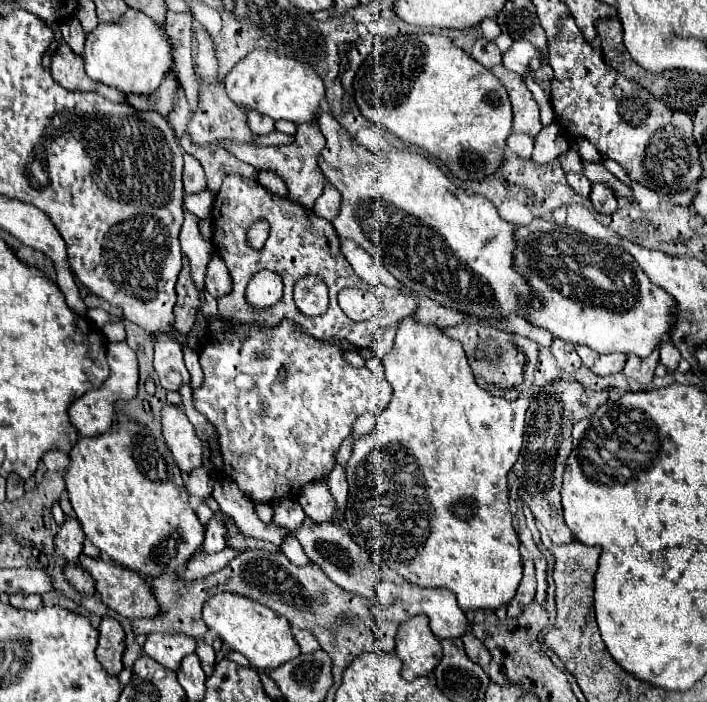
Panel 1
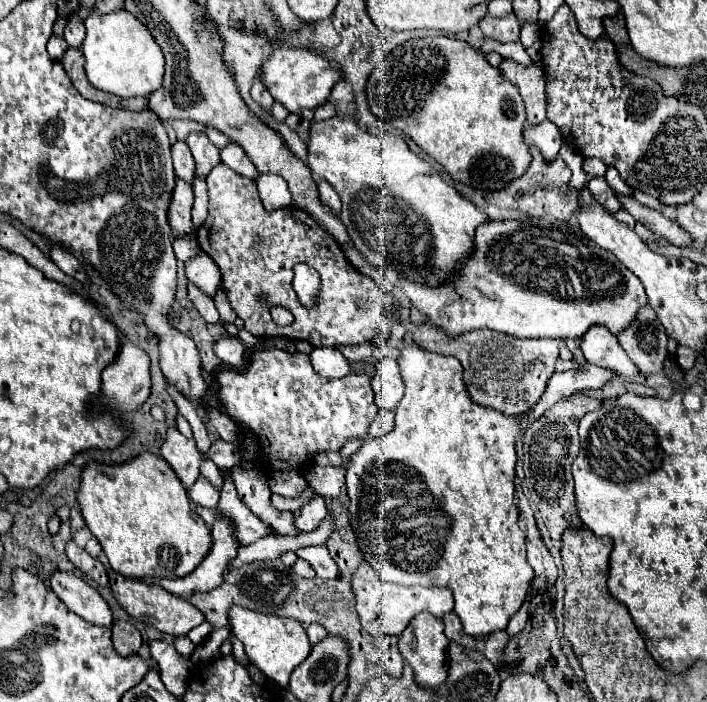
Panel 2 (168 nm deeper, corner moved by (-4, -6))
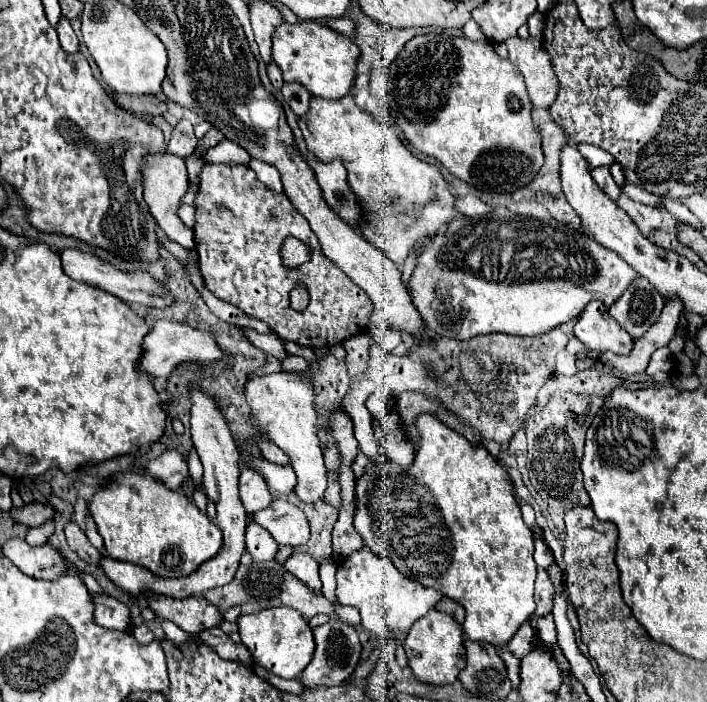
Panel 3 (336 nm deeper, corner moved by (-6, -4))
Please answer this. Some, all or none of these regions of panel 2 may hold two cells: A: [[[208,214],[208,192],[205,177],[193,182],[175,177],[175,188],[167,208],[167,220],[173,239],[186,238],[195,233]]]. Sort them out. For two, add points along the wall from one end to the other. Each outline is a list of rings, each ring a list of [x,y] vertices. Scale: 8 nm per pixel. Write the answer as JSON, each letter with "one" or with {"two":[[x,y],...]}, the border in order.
{"A":{"two":[[191,183],[193,204],[190,215],[192,224],[196,227]]}}

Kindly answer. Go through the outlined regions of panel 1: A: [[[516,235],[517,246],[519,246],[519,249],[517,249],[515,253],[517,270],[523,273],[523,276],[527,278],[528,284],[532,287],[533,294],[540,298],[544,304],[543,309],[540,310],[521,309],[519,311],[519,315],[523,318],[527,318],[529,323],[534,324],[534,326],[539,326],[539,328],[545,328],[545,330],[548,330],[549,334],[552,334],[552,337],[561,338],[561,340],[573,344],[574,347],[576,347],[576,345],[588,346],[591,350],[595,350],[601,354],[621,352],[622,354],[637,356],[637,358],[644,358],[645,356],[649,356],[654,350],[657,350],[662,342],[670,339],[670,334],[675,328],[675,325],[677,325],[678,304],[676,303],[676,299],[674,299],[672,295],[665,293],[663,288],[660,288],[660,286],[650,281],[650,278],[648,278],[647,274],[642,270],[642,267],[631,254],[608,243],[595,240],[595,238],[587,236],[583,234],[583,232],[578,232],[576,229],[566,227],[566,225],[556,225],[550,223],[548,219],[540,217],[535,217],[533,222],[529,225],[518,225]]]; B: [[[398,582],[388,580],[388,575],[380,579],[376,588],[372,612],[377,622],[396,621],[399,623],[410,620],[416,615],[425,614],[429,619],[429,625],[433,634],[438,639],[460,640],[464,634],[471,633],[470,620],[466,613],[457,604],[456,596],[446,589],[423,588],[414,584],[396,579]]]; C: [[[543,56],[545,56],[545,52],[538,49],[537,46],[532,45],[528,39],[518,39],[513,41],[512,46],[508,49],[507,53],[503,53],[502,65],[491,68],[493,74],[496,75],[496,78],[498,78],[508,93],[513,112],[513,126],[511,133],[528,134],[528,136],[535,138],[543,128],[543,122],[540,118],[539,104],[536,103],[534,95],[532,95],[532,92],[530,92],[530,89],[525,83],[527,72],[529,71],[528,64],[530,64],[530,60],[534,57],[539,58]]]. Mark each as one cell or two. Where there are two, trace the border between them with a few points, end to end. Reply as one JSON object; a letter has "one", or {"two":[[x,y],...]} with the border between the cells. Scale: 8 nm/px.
{"A":"one","B":"one","C":{"two":[[502,65],[513,72],[524,81]]}}

